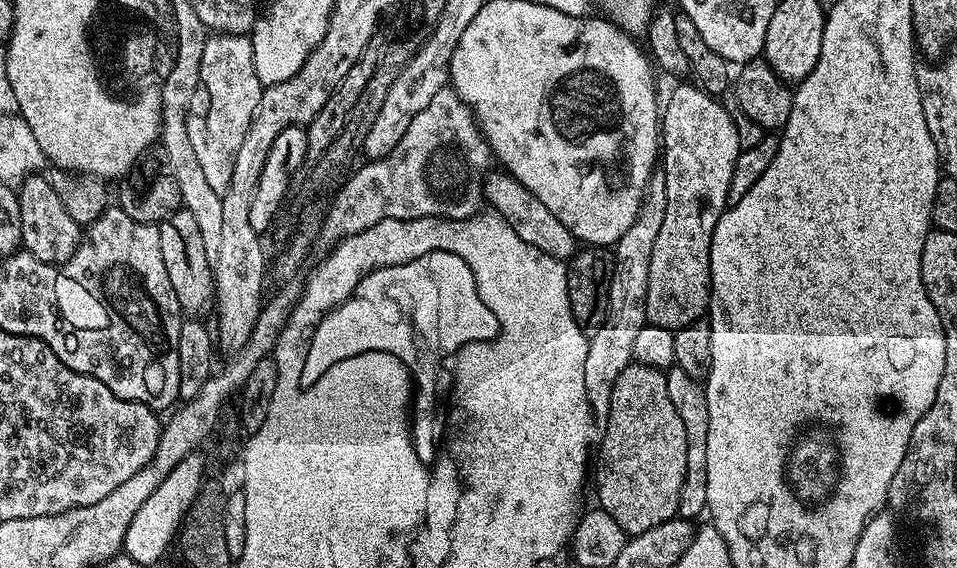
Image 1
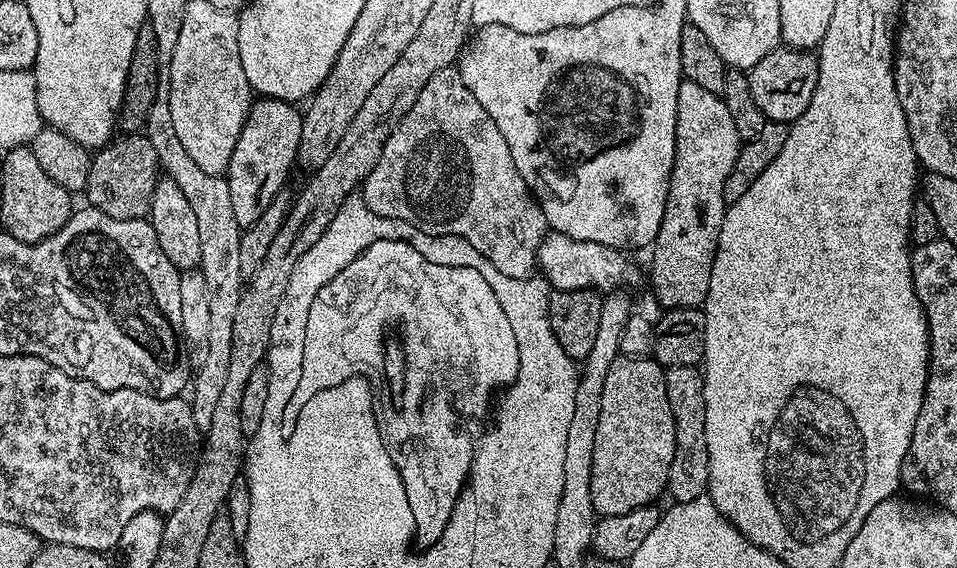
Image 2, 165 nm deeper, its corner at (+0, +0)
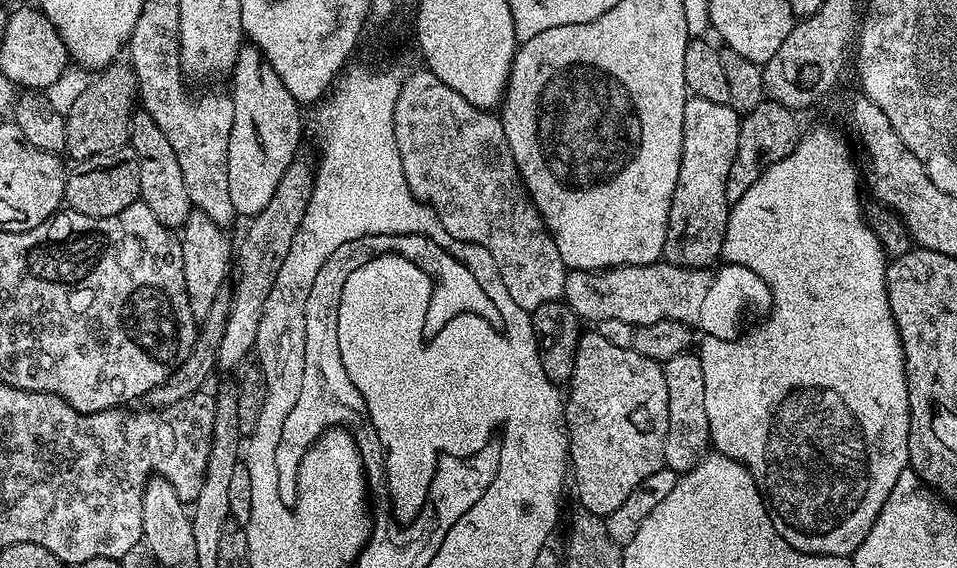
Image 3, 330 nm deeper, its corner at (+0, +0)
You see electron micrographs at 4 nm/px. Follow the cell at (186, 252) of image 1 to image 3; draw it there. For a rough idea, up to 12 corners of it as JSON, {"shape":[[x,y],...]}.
{"shape":[[146,111],[132,114],[140,200],[170,230],[194,209],[182,166]]}

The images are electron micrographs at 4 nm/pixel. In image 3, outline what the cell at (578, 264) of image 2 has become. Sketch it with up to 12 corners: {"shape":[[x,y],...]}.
{"shape":[[667,262],[572,270],[584,322],[697,323],[708,268]]}

